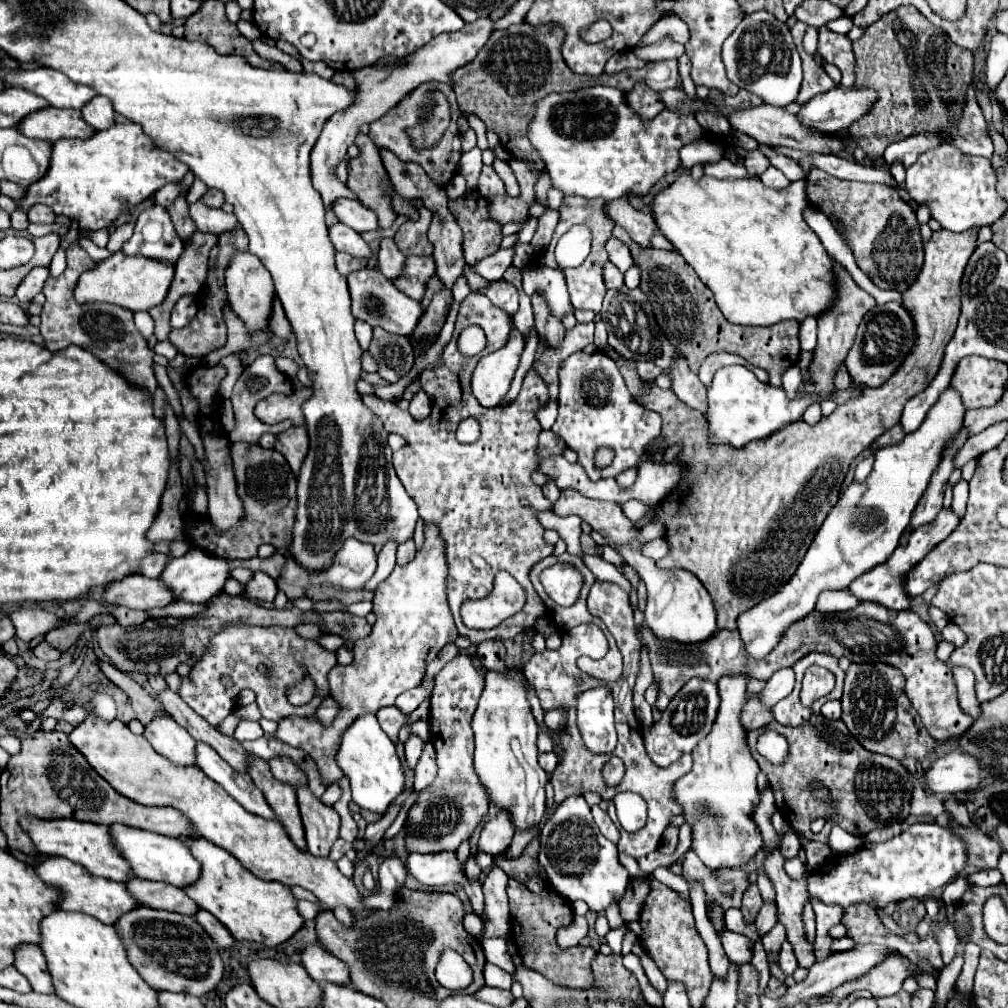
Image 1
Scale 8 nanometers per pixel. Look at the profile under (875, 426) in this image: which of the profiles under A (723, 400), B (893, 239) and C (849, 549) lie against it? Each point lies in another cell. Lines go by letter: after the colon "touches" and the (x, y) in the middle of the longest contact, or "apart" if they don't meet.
A: touches (748, 443)
B: touches (920, 269)
C: touches (796, 569)

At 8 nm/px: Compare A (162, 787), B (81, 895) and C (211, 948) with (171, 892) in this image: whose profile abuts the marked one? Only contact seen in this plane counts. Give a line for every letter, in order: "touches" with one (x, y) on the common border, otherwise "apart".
A: apart
B: touches (133, 895)
C: touches (167, 910)

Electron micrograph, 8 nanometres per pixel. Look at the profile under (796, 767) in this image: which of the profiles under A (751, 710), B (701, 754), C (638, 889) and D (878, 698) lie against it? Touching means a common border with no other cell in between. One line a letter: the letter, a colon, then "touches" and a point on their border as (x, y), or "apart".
A: touches (760, 728)
B: touches (750, 752)
C: apart
D: touches (864, 746)

